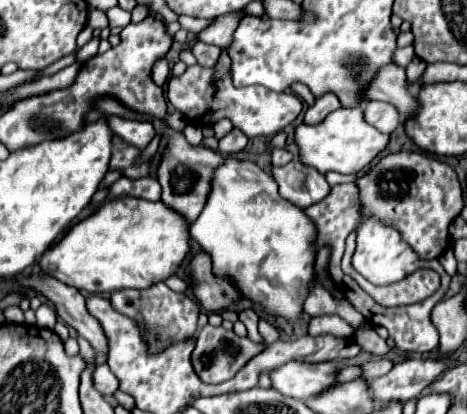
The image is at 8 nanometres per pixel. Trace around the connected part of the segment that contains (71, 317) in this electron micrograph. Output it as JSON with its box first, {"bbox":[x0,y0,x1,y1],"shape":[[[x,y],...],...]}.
{"bbox":[23,274,109,364],"shape":[[[47,274],[43,276],[31,276],[23,282],[23,286],[33,288],[35,292],[41,292],[45,298],[49,298],[59,312],[59,316],[75,328],[83,338],[89,340],[89,344],[95,350],[97,364],[107,364],[109,360],[109,342],[105,336],[105,330],[101,328],[99,320],[93,318],[85,306],[85,298],[81,292],[73,286],[67,286]]]}

